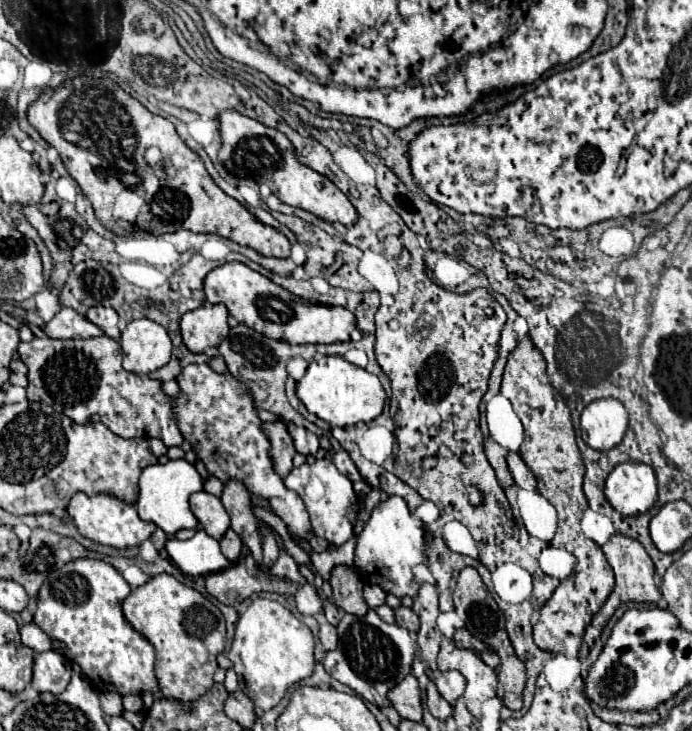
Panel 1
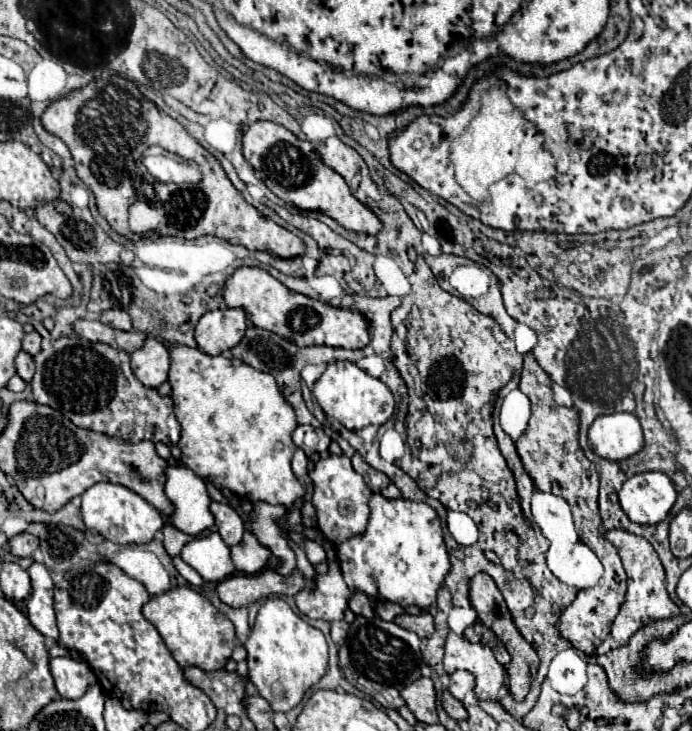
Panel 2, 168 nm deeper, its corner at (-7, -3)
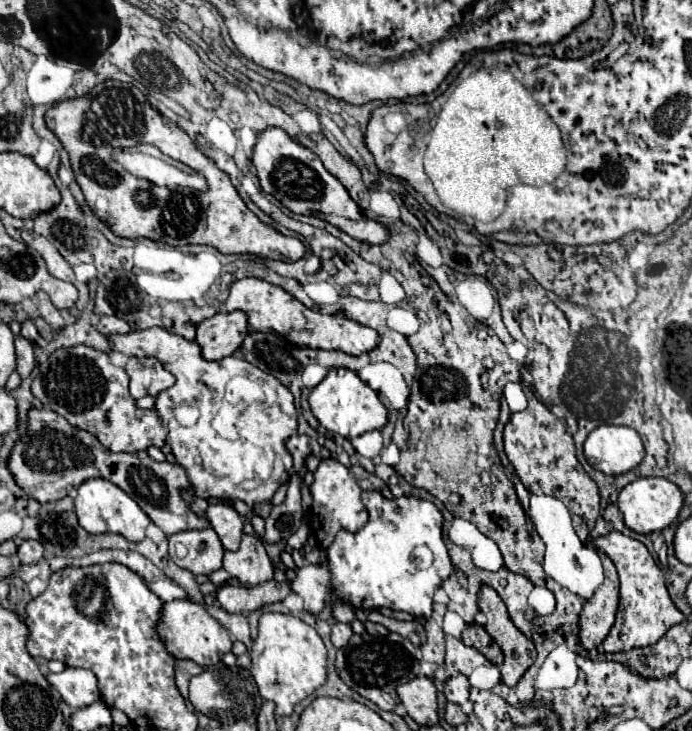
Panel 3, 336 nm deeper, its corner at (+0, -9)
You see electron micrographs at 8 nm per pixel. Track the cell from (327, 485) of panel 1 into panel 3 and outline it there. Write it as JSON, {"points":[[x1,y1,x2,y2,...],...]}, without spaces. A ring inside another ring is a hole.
{"points":[[329,457,329,459,323,459,319,463,319,467,315,471,315,481,309,487,309,491,311,491,311,497,313,497,311,511,321,525,321,531,313,531,321,549,327,549,333,543,337,531,345,529,349,533,357,533,367,523,369,515,367,515,365,505,361,501,361,487,357,485,357,481,349,473,349,469,343,467,337,459]]}

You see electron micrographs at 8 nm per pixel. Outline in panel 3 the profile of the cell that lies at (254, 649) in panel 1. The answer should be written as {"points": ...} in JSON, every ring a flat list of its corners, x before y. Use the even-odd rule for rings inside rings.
{"points":[[263,613,259,617,259,633,253,641,251,651,251,669,259,695,275,703,275,715,291,715,295,703,311,695,327,679,327,649,313,627,301,619,285,613]]}

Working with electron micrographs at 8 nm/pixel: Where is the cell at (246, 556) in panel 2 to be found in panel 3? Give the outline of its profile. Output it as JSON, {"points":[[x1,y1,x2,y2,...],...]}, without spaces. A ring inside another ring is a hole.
{"points":[[243,535,241,547,235,553,225,551,223,569,243,585,259,585,273,579,273,565,265,545,255,535]]}

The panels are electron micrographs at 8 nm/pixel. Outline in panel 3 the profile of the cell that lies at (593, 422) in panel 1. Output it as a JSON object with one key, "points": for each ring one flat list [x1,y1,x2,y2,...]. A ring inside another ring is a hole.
{"points":[[599,425,585,441,585,457,593,469,607,475,631,471,645,457,641,437,625,425]]}

